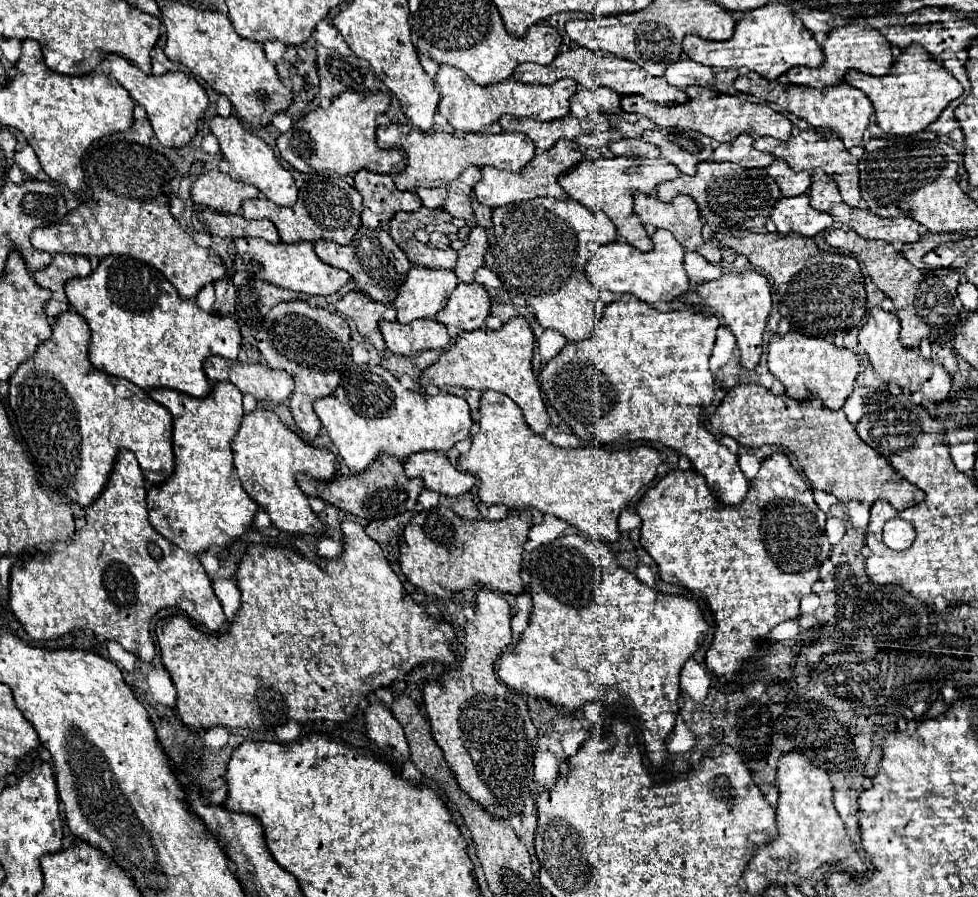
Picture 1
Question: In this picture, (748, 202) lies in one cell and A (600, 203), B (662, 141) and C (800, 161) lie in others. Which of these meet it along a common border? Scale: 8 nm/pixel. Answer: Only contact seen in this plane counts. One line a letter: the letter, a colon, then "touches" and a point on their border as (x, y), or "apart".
A: touches (669, 180)
B: touches (696, 169)
C: apart

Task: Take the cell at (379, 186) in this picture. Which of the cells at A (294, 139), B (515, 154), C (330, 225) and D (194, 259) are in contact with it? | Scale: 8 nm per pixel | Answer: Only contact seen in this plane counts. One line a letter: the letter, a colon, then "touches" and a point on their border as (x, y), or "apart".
A: touches (373, 172)
B: touches (399, 189)
C: touches (361, 198)
D: apart

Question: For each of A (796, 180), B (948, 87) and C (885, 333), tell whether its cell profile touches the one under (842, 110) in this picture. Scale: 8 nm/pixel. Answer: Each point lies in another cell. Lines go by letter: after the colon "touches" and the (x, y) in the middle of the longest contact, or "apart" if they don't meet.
A: apart
B: touches (865, 96)
C: apart

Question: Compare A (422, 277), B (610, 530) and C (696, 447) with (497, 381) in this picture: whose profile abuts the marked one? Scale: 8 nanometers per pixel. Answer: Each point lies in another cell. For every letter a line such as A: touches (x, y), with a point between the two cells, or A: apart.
A: apart
B: touches (517, 406)
C: touches (541, 389)

